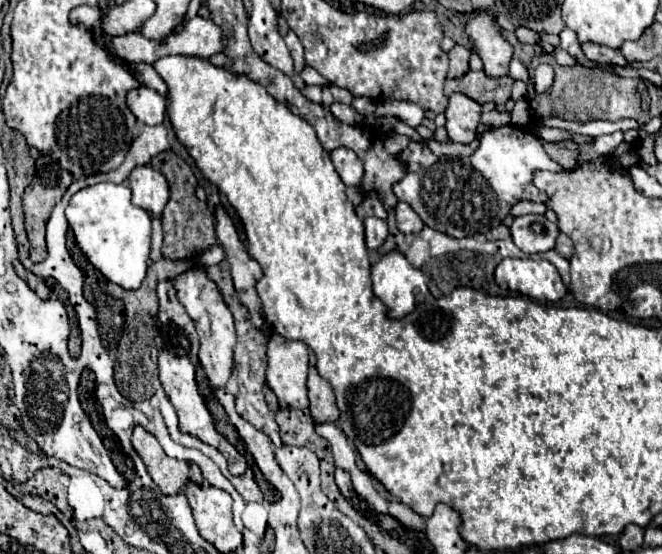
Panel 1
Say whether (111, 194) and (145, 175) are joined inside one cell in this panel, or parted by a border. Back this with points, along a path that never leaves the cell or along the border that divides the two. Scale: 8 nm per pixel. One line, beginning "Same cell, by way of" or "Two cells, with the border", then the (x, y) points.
Two cells, with the border (127, 183), (132, 189), (132, 202), (145, 209), (152, 218)

